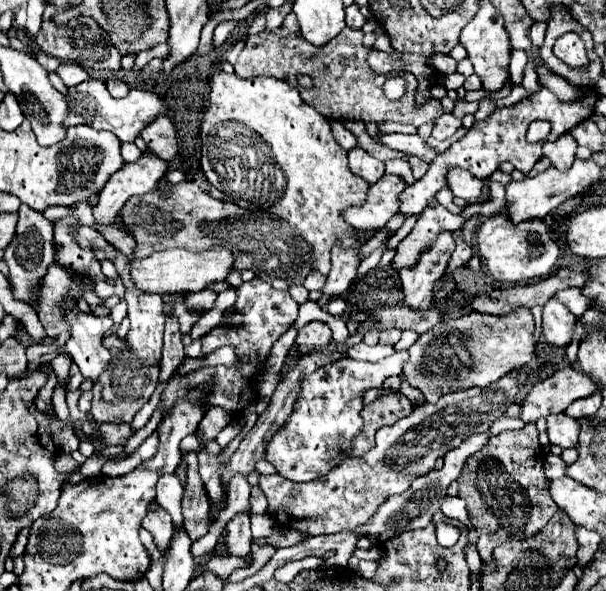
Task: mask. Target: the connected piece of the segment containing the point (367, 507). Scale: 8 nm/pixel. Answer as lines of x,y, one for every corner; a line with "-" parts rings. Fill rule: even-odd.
540,369
522,373
518,377
504,375
486,389
472,387
460,393
448,393
440,397
436,405
422,403
408,417
394,425
382,427
376,433
374,449
364,453
360,459
346,459
322,479
314,479
310,483
292,483
276,473
260,475
258,485
268,499
266,515
306,537
356,529
358,525
366,523
390,495
404,493
416,477
430,473
436,461
450,449
458,447
466,437
472,433
486,433
490,425
504,415
506,407
514,403
518,395
518,383
536,373
540,373

